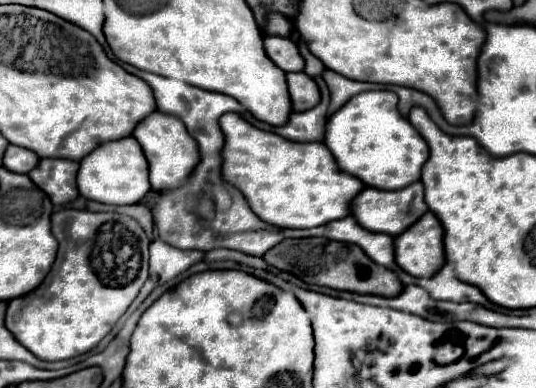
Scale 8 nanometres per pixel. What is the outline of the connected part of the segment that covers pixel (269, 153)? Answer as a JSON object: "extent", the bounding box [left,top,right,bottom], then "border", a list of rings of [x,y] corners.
{"extent":[221,114,365,228],"border":[[[239,114],[221,118],[227,146],[223,148],[223,178],[235,184],[247,198],[251,210],[277,228],[315,228],[351,214],[355,194],[365,184],[339,170],[333,154],[323,142],[291,142],[279,134],[265,132]]]}

